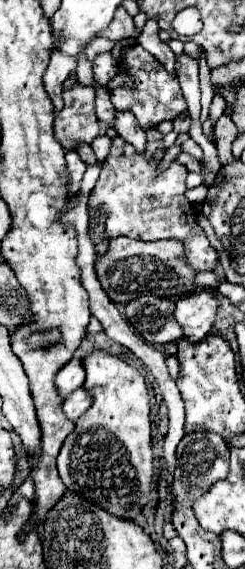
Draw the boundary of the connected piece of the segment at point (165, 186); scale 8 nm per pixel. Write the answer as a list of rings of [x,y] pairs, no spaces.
[[[155,127],[147,129],[147,147],[143,153],[135,151],[121,137],[113,137],[111,151],[101,163],[99,181],[89,195],[89,207],[107,209],[109,217],[105,223],[105,233],[109,239],[179,239],[187,245],[187,263],[195,271],[213,271],[213,267],[217,265],[217,251],[209,245],[205,231],[197,225],[193,205],[183,195],[187,191],[185,177],[189,171],[179,161],[173,161],[165,171],[157,171],[163,153],[163,133],[159,133]]]

